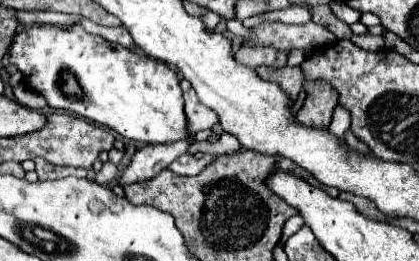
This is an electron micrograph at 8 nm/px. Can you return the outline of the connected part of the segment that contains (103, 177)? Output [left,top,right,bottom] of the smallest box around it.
[96,162,118,186]

